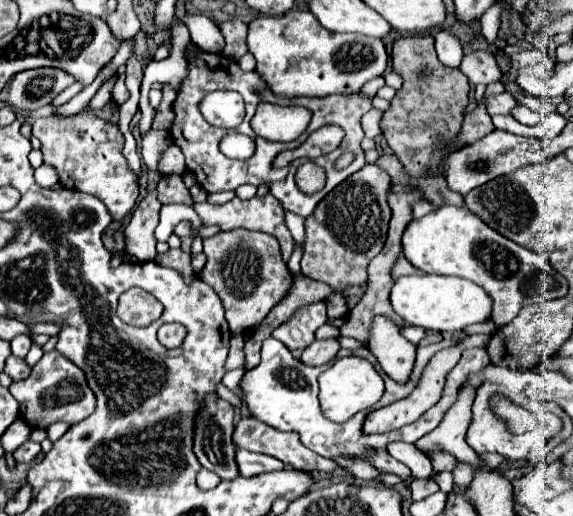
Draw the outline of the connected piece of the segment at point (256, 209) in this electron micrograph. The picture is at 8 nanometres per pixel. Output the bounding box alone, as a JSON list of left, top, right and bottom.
[193,194,293,260]

